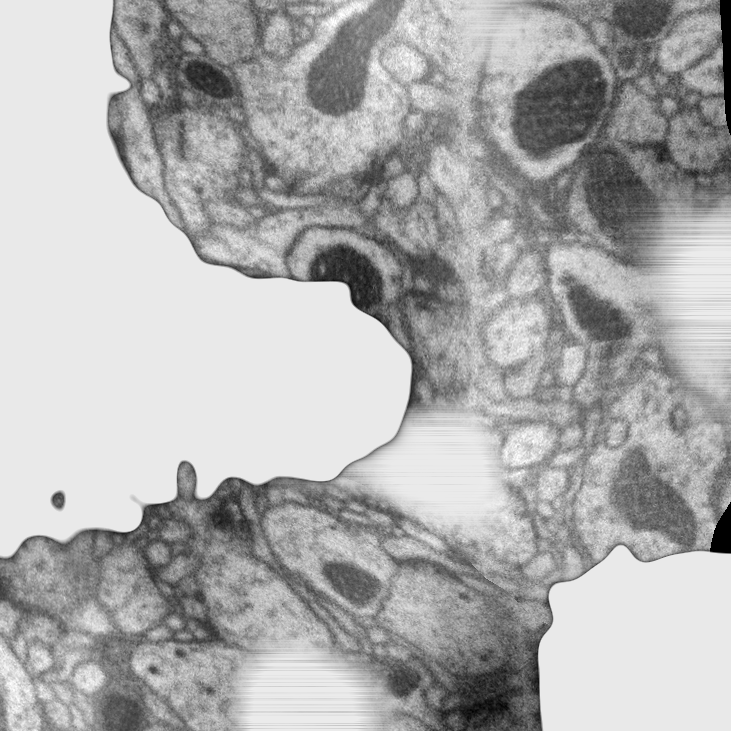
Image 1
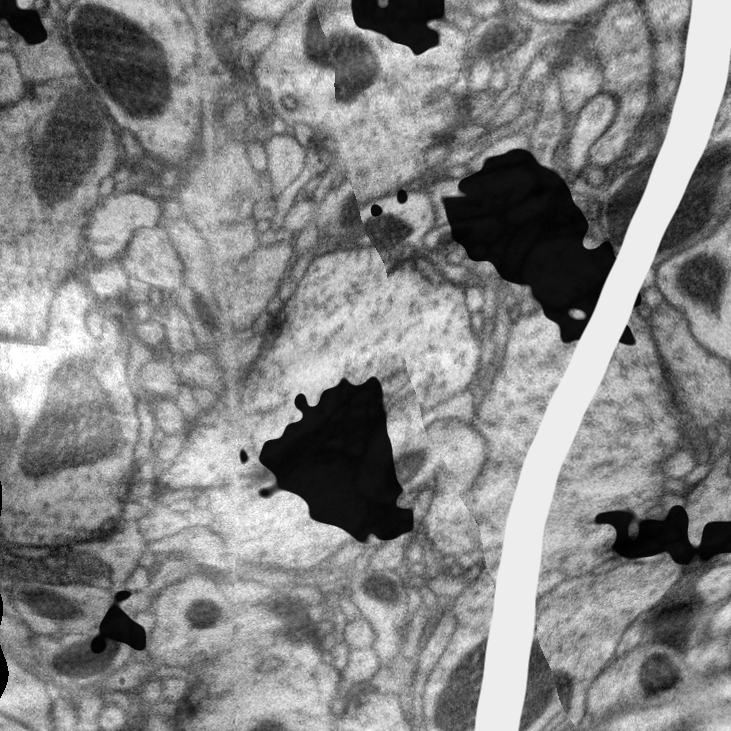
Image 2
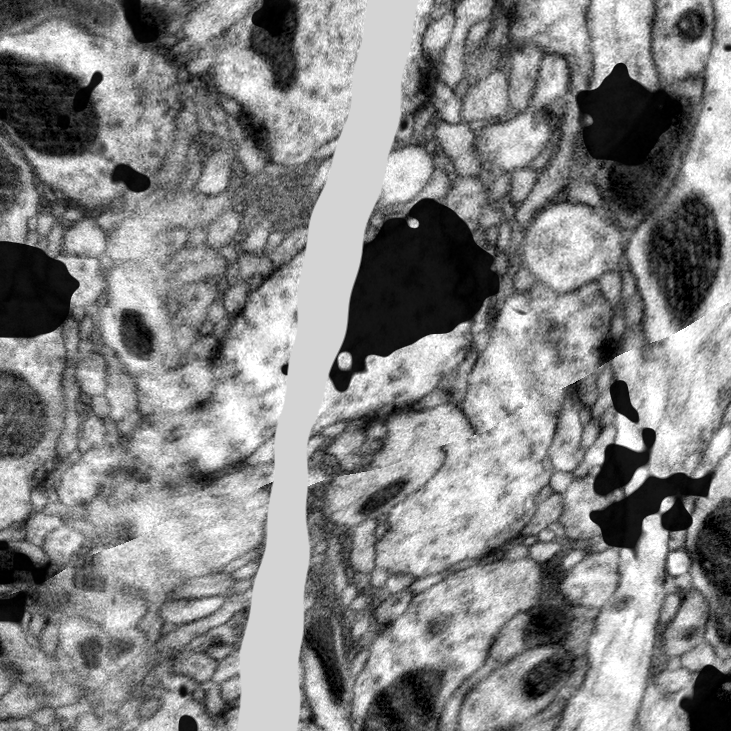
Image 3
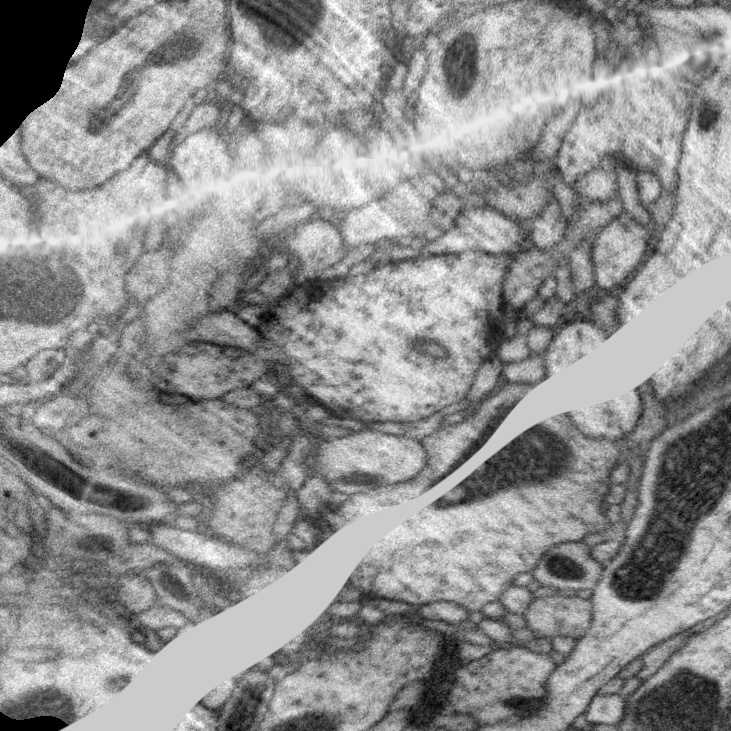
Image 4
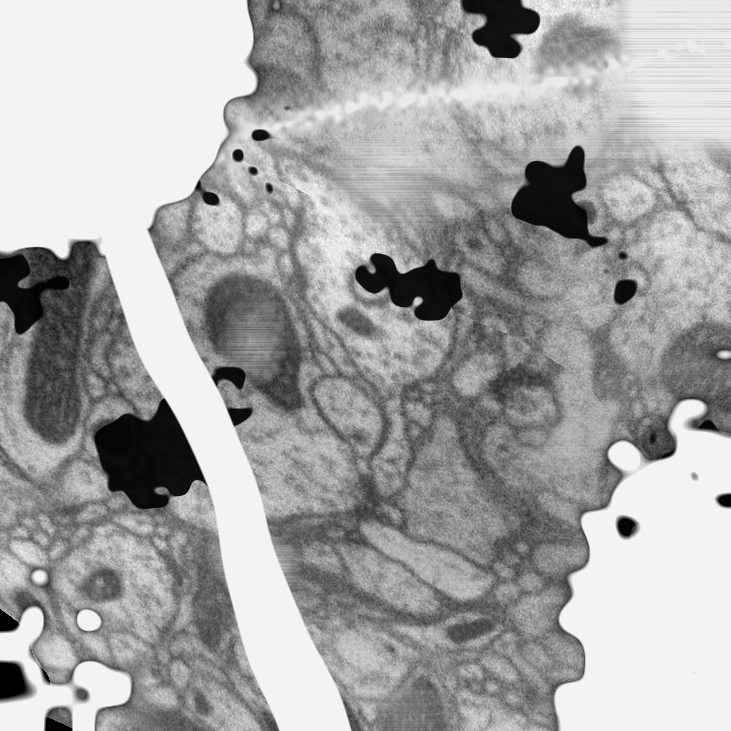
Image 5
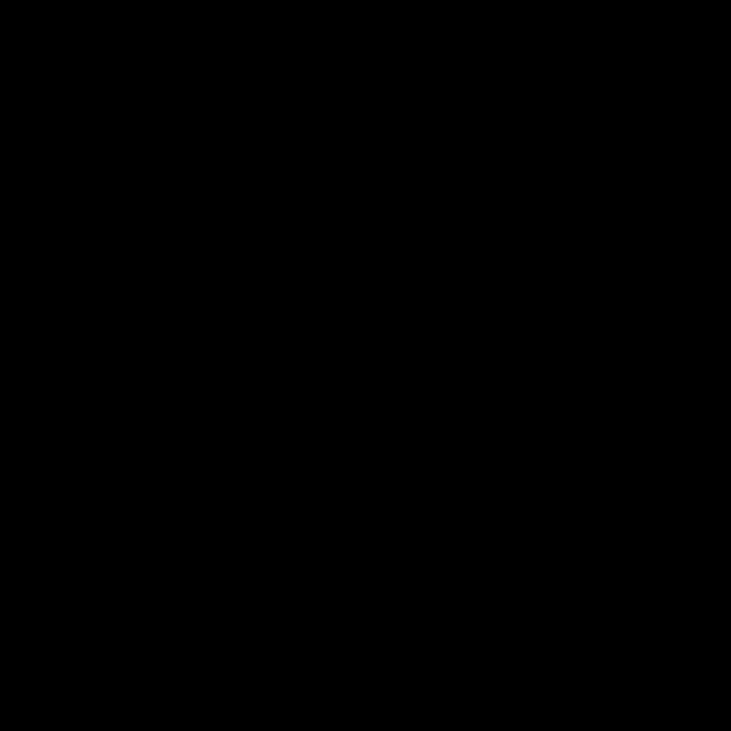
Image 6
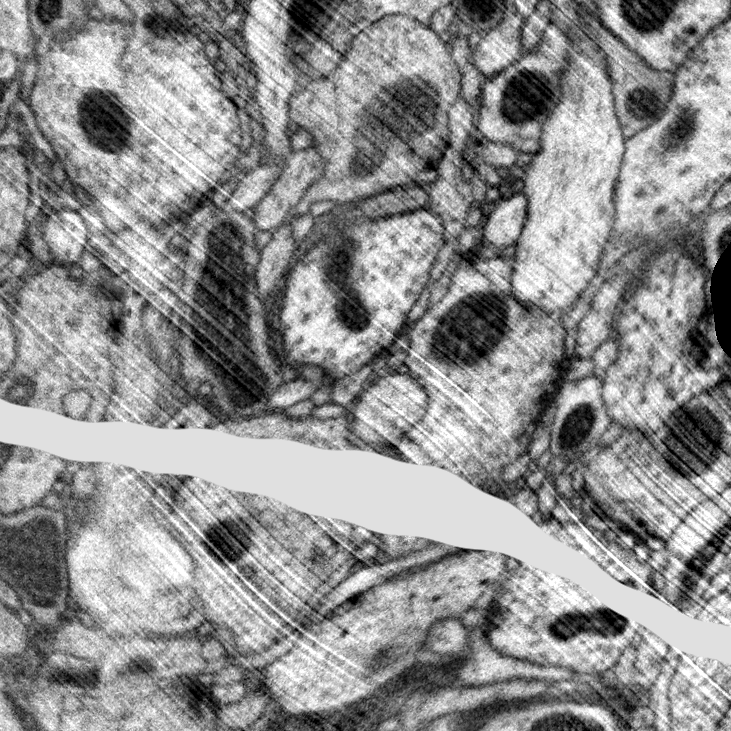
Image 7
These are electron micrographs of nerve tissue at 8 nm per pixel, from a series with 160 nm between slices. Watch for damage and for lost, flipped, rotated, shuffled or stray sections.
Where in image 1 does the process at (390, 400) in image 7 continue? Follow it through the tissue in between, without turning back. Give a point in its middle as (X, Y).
(345, 566)

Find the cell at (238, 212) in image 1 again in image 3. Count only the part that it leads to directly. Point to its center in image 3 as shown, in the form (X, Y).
(486, 100)

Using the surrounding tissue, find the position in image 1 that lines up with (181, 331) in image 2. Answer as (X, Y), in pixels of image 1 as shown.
(518, 408)

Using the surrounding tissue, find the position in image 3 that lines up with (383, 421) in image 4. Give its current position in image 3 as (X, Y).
(429, 396)

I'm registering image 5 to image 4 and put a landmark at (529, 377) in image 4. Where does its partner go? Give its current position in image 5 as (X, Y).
(261, 266)

